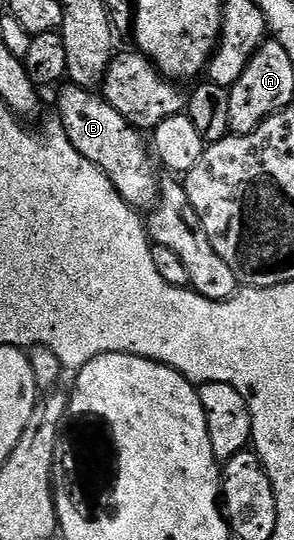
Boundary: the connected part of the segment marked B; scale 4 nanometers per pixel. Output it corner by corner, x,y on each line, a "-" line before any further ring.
71,83
61,84
59,89
60,94
56,97
56,109
60,112
58,121
63,125
69,143
91,165
96,165
105,173
120,198
131,209
144,211
144,208
147,210
155,206
160,196
161,178
156,177
157,166
146,141
144,146
144,141
140,138
143,137
141,130
134,128
122,115
118,115
118,111
114,111
111,103
99,92

